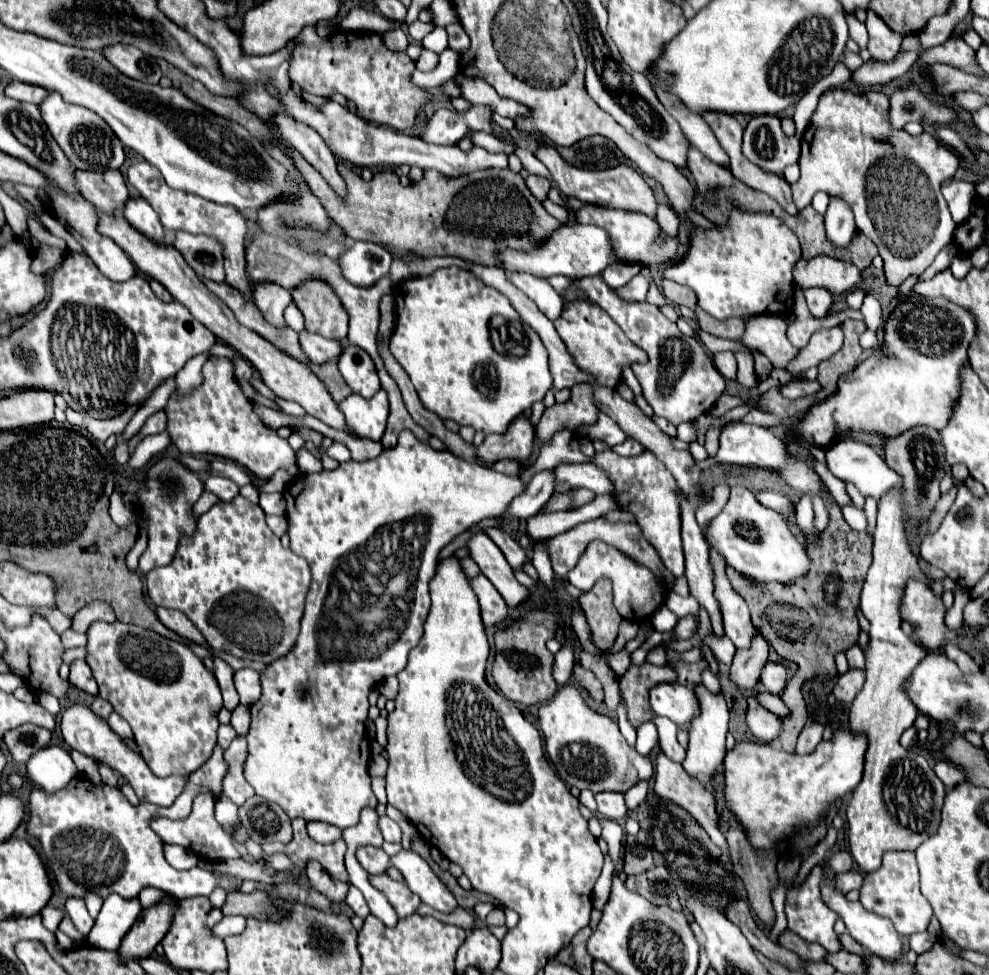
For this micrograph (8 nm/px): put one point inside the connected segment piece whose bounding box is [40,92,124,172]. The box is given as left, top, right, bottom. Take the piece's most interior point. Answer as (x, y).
(85, 138)

